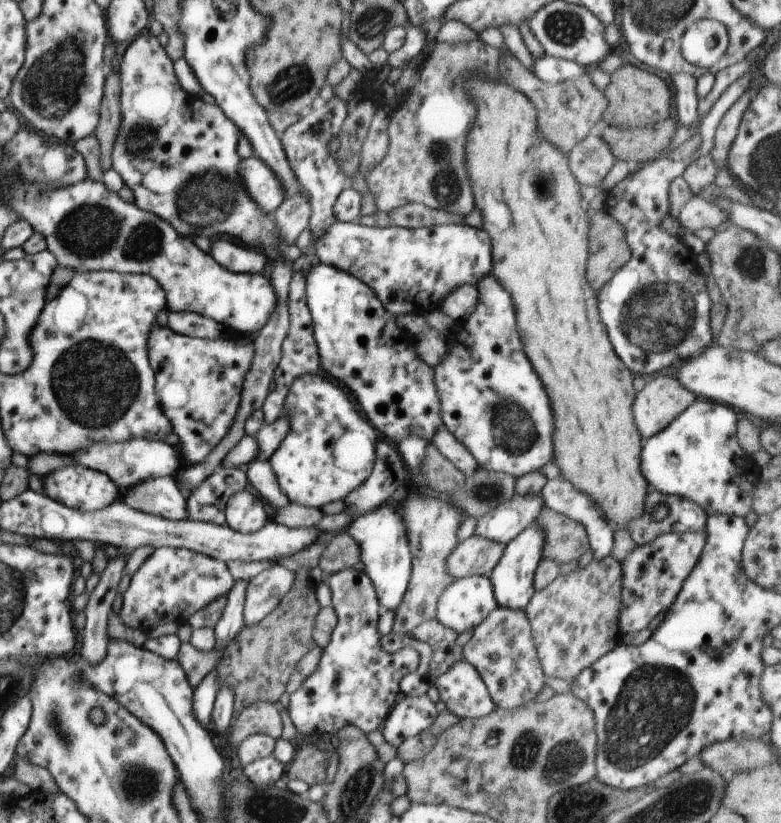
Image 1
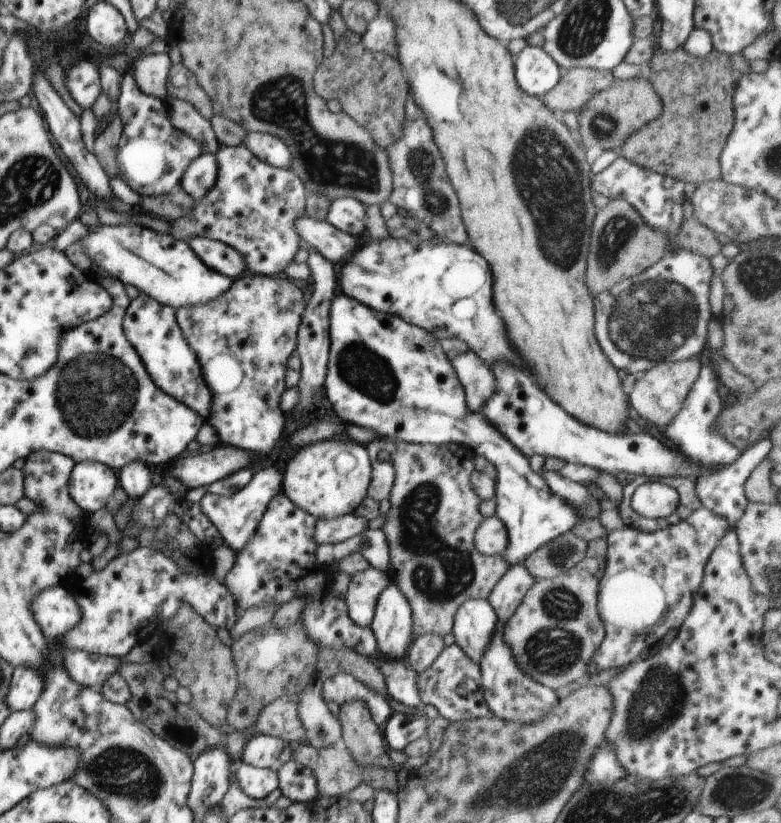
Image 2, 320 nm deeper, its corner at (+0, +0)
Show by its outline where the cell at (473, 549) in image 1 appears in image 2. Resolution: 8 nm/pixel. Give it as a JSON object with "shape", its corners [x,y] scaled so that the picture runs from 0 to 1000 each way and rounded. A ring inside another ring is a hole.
{"shape":[[[635,626],[622,628],[608,646],[608,665],[625,676],[643,674],[650,663],[650,645]]]}

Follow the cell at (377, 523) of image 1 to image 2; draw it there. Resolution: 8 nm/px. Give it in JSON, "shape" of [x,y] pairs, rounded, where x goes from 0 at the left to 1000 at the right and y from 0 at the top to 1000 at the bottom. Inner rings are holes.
{"shape":[[[503,702],[487,721],[475,764],[488,798],[519,802],[529,781],[529,744]]]}

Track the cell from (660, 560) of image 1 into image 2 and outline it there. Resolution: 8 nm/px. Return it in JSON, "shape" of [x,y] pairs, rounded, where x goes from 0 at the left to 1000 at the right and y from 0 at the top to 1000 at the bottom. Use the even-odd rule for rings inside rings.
{"shape":[[[899,615],[883,625],[883,627],[880,627],[876,632],[868,633],[866,637],[849,643],[843,643],[834,648],[821,645],[812,640],[799,639],[781,645],[780,649],[775,651],[778,660],[777,677],[775,679],[776,688],[773,700],[767,707],[767,718],[764,724],[764,740],[770,748],[772,759],[775,761],[775,772],[768,785],[766,785],[764,791],[761,792],[759,801],[754,804],[750,823],[757,821],[758,819],[766,819],[766,817],[771,817],[771,814],[778,814],[778,812],[786,812],[786,809],[789,809],[789,812],[796,812],[807,808],[812,802],[819,800],[819,792],[822,792],[825,787],[832,787],[837,784],[844,785],[848,775],[853,773],[853,768],[855,768],[858,763],[871,763],[871,761],[873,761],[875,753],[885,745],[886,734],[889,734],[889,724],[892,723],[894,716],[900,706],[904,684],[907,683],[912,670],[917,666],[919,657],[935,644],[936,639],[933,638],[932,631],[928,626],[917,625],[910,618]]]}

